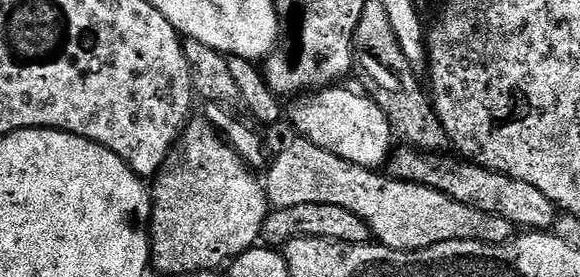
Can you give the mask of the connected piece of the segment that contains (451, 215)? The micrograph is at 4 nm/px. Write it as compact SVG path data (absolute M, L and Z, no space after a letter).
M297 137L267 167L266 189L268 201L275 209L294 208L294 204L338 204L338 208L350 208L356 216L366 220L372 229L372 237L379 245L388 246L392 250L421 250L434 244L442 244L450 240L474 240L475 242L506 242L513 237L514 225L502 216L494 216L490 212L482 212L470 204L462 204L449 194L443 194L429 186L417 182L403 182L401 178L393 178L384 172L368 170L365 166L350 164L350 160L342 160L334 156L334 152L326 152L318 148L318 144L310 144L305 138Z

